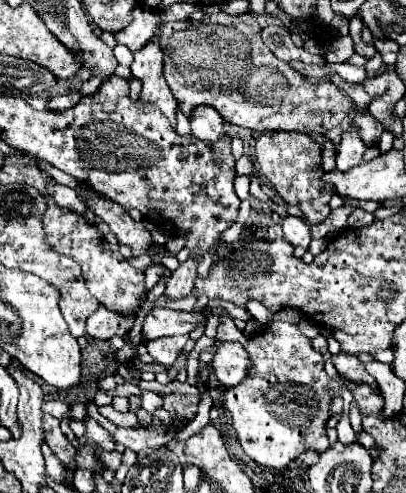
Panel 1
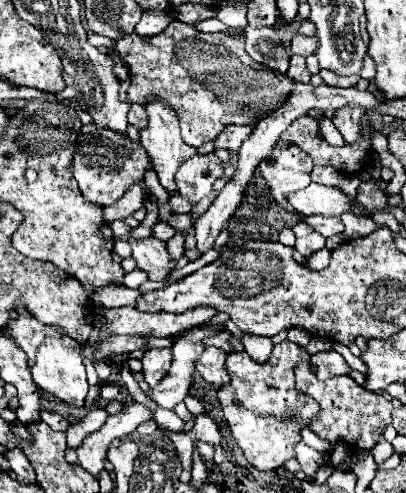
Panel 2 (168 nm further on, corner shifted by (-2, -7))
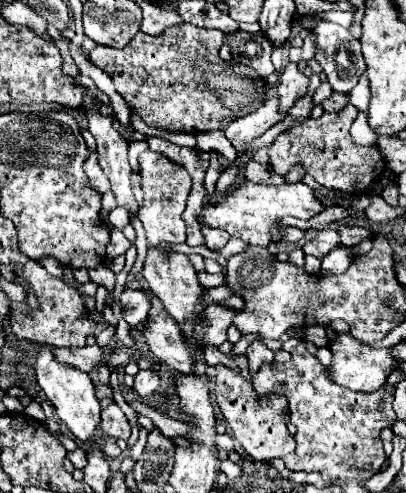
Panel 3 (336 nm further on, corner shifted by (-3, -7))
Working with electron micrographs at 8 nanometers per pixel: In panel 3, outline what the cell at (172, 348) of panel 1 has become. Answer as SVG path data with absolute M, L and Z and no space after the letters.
M140 370L140 372L134 376L134 386L132 386L132 388L134 388L140 396L148 396L148 394L156 392L158 384L160 384L160 378L158 378L156 372L152 372L152 370Z

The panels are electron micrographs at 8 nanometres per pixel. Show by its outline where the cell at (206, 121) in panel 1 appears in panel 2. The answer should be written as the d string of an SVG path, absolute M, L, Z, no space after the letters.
M229 124L229 126L225 126L217 134L217 138L213 140L215 142L215 148L225 148L229 152L237 152L239 150L239 144L243 144L243 140L251 134L251 128L253 128L253 124L243 124L243 126Z

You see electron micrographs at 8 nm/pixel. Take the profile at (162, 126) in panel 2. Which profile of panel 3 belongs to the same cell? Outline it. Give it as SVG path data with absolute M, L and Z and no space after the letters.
M152 150L140 154L140 178L144 190L144 206L138 212L138 220L146 230L146 246L148 250L154 248L162 254L168 254L170 252L168 244L186 242L186 226L182 220L182 212L186 208L192 180L180 164L174 164L164 154Z

